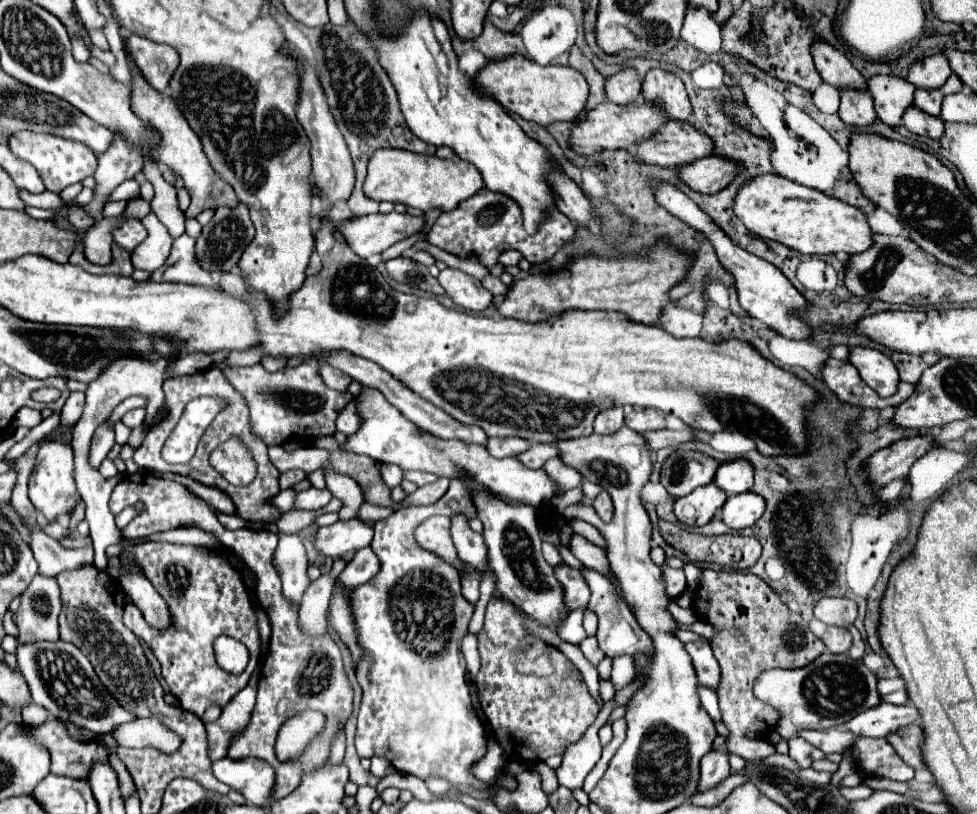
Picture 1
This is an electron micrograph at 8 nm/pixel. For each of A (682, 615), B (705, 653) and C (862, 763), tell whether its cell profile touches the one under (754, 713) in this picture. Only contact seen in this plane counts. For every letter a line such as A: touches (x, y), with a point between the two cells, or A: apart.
A: touches (695, 613)
B: touches (717, 663)
C: apart

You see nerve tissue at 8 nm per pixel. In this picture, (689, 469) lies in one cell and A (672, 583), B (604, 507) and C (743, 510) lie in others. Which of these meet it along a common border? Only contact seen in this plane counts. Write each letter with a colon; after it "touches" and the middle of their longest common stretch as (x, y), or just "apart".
A: apart
B: apart
C: apart

